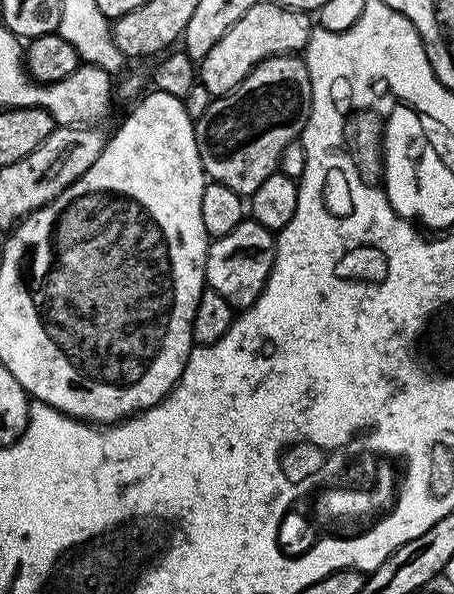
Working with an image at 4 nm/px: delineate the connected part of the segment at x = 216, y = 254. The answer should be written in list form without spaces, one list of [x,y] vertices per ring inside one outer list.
[[[244,220],[228,232],[228,236],[215,238],[209,243],[206,252],[206,284],[209,289],[220,292],[224,300],[235,311],[250,309],[266,287],[268,276],[274,263],[275,231],[264,228],[264,224]]]

